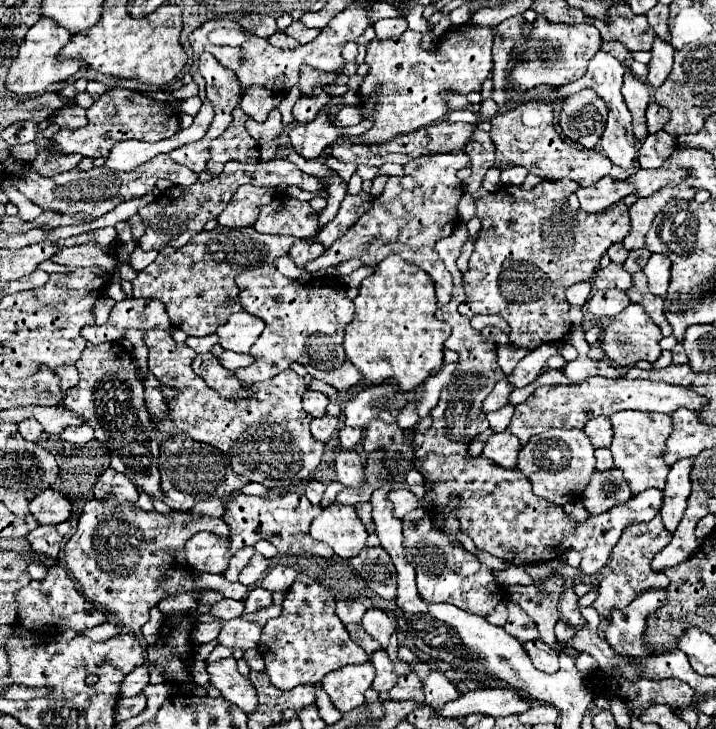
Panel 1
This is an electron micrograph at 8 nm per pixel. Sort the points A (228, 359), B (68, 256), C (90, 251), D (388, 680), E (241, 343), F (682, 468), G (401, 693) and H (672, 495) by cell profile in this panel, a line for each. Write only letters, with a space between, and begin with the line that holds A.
A
B C
D
E
F H
G

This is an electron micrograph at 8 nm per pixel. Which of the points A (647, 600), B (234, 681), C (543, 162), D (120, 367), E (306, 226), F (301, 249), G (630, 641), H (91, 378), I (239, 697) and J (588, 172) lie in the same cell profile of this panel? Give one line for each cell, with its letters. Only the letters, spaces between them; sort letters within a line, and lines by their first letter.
A G
B I
C J
D H
E
F

